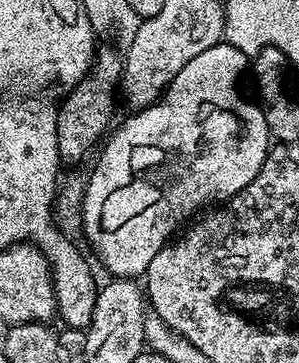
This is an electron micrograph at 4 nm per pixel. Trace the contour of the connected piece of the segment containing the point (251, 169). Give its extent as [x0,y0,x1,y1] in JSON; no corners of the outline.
[81,42,272,277]

